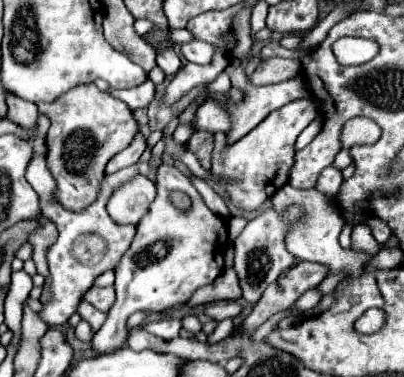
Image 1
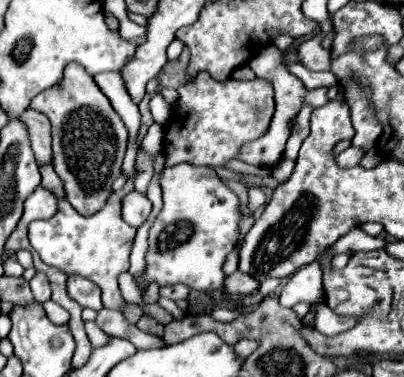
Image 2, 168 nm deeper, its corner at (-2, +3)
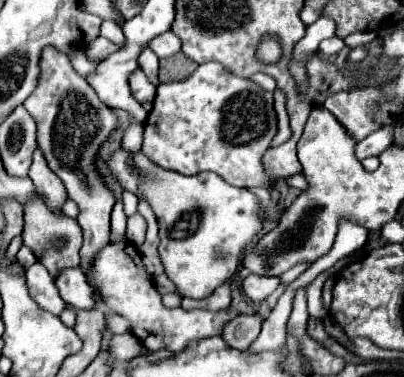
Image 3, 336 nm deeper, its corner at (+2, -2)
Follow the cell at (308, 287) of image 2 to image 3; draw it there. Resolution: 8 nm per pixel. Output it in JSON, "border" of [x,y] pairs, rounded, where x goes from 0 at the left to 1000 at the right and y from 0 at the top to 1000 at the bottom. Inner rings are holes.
{"border":[[[604,833],[604,844],[589,844],[564,865],[564,886],[554,886],[559,912],[589,928],[614,928],[624,907],[639,897],[649,870],[649,844],[644,833]]]}

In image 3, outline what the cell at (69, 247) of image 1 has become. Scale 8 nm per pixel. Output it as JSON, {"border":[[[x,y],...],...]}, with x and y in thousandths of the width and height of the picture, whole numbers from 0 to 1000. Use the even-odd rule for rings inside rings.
{"border":[[[277,642],[267,647],[233,695],[228,743],[248,759],[248,780],[257,780],[257,806],[277,833],[297,833],[327,854],[327,881],[366,928],[416,923],[426,934],[450,934],[470,907],[505,902],[520,891],[550,891],[554,865],[589,844],[594,828],[574,812],[545,828],[515,822],[455,822],[455,817],[411,817],[401,806],[401,785],[386,769],[381,743],[361,721],[351,700],[351,679],[337,653],[322,642]]]}

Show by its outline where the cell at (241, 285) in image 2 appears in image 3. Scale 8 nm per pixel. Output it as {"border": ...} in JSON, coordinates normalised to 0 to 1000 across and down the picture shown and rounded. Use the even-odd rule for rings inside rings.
{"border":[[[619,727],[614,737],[604,737],[604,780],[624,796],[624,801],[649,801],[658,796],[693,753],[693,737],[683,732],[634,732],[634,727]]]}

